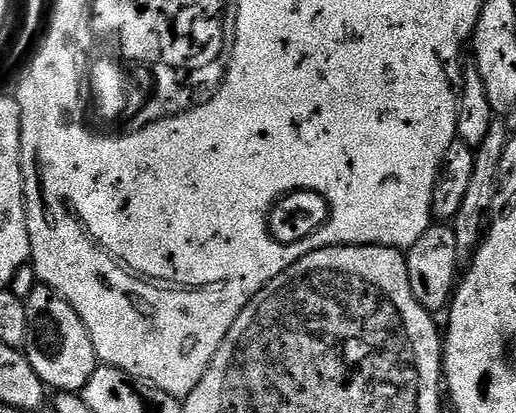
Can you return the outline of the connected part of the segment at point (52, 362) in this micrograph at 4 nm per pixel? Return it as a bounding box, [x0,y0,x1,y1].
[24,286,100,393]

